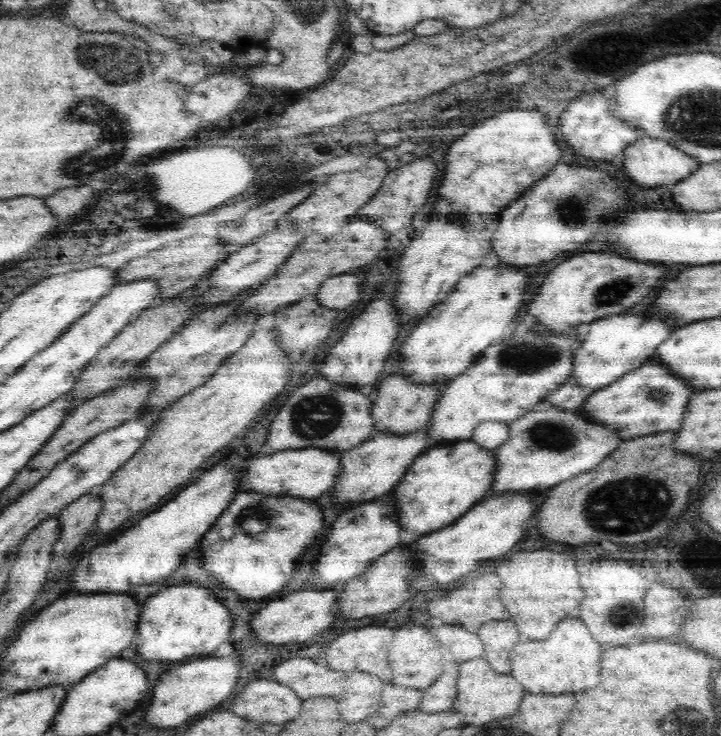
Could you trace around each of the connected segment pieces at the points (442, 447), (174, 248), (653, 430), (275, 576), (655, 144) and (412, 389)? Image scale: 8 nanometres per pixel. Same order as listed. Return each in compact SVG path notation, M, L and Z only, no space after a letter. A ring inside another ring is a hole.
M472 440L434 444L422 451L412 462L412 466L408 466L408 472L400 480L399 486L391 492L395 498L401 530L406 536L420 536L452 525L464 517L468 510L488 498L488 493L493 488L492 476L495 470L494 450L482 448Z
M196 235L184 242L148 252L148 256L144 255L130 260L128 264L124 264L117 270L116 285L136 279L154 279L158 285L158 296L156 296L154 304L158 304L166 299L185 294L192 286L201 282L204 276L210 276L216 270L216 266L220 262L224 262L228 258L228 254L234 250L234 244L226 243L216 236L206 238L206 236Z
M651 359L640 368L616 379L616 382L594 390L578 411L590 421L614 429L622 440L626 440L680 430L686 406L696 393L696 389L688 381L682 380L668 367Z
M242 490L202 540L204 568L236 594L264 598L282 590L296 576L296 564L318 542L322 528L324 516L316 502L308 506L308 499Z
M642 136L636 139L632 146L624 150L624 172L628 174L634 184L640 186L666 186L666 184L676 184L678 180L686 178L692 172L696 172L700 164L689 156L680 152L680 149L670 145L670 143L650 136Z
M399 373L383 378L372 393L373 432L377 433L380 431L394 435L405 435L415 431L426 430L432 420L432 413L445 384L446 382L432 384L416 383Z

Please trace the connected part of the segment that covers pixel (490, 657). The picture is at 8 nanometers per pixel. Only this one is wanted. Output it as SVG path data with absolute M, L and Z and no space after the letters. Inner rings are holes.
M506 620L506 622L488 622L480 628L478 636L482 638L482 644L484 644L484 650L486 650L484 656L492 664L492 668L497 673L508 674L510 672L508 654L520 642L516 624L510 622L510 620Z

